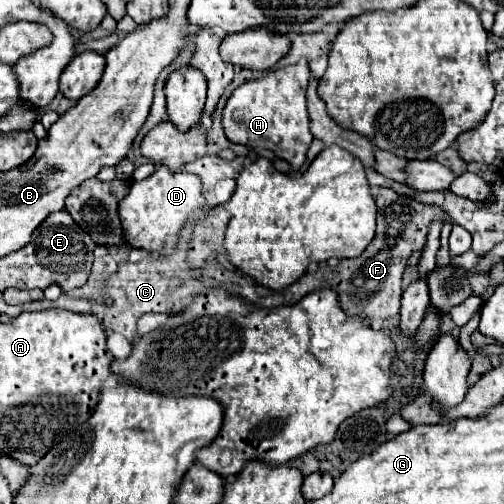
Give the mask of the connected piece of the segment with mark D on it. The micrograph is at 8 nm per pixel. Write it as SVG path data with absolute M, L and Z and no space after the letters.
M159 165L151 177L133 183L125 199L119 203L119 219L123 223L125 241L131 247L145 249L151 253L155 251L161 257L171 255L171 251L175 251L177 247L177 237L179 231L185 227L187 217L201 207L205 207L201 179L185 171L171 173L167 171L167 167Z

